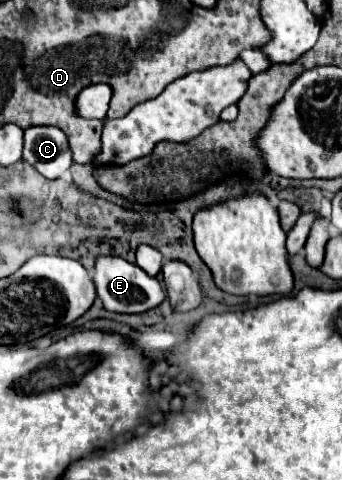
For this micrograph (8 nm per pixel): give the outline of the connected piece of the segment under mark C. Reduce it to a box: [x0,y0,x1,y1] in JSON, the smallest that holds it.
[22,126,72,180]

